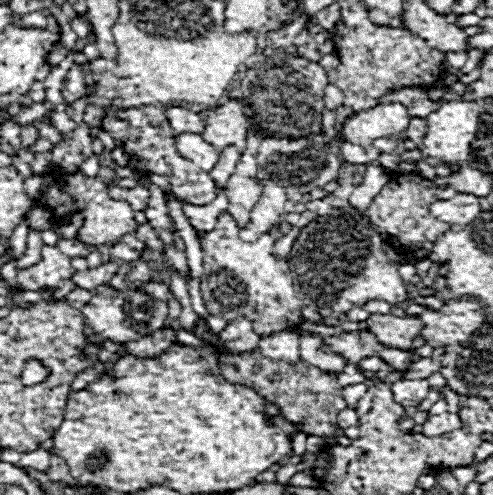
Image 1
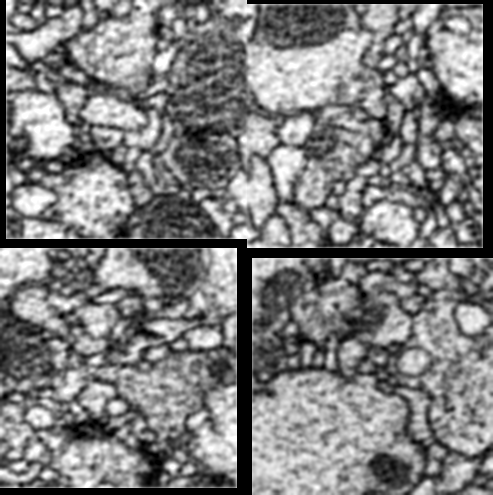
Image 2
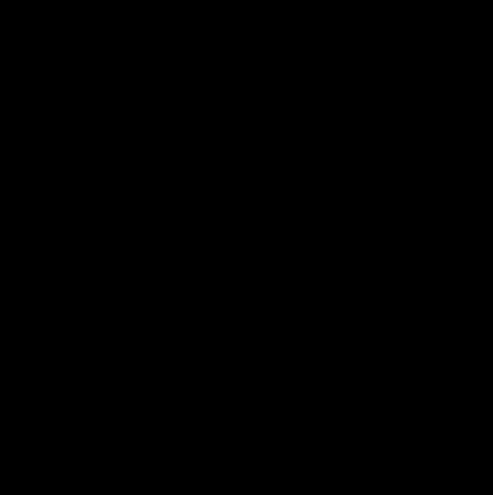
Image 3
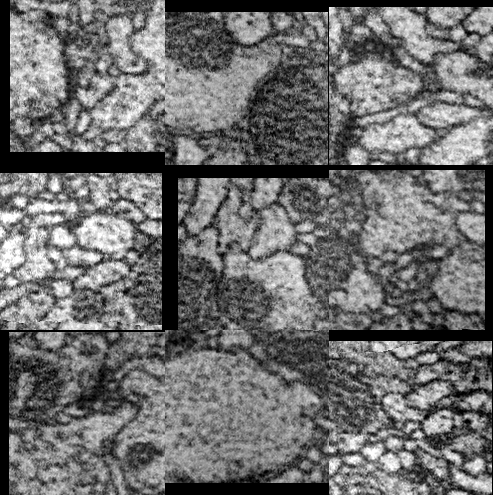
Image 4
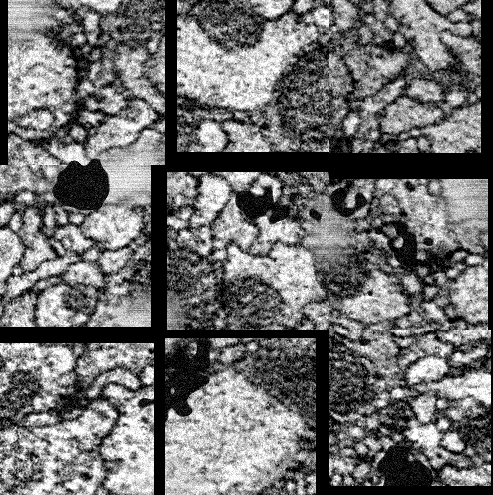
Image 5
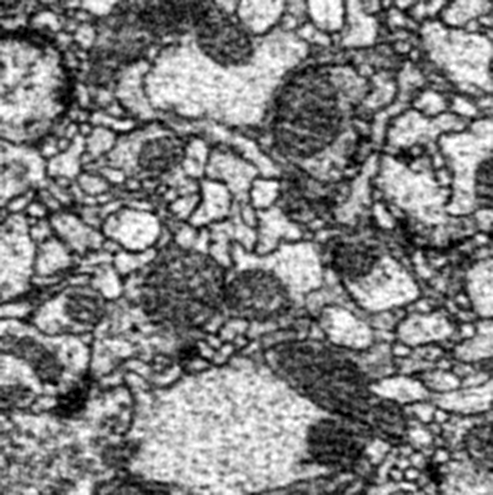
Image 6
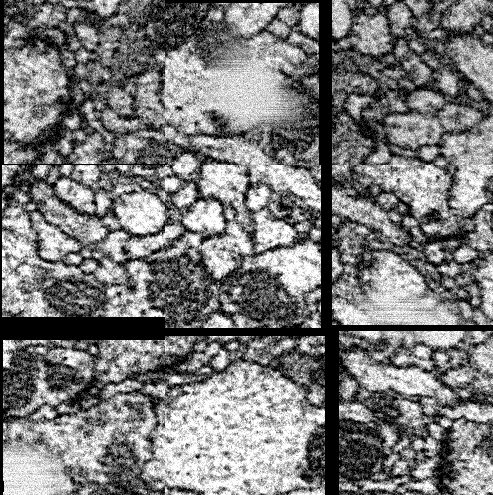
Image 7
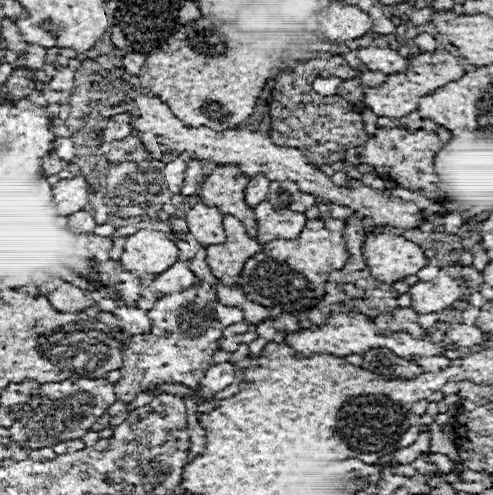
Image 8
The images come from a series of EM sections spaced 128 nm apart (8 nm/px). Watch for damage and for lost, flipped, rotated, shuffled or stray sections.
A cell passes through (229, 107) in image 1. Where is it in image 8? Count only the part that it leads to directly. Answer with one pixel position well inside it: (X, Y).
(225, 187)

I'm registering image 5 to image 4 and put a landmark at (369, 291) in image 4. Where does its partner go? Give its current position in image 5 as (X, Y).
(382, 299)

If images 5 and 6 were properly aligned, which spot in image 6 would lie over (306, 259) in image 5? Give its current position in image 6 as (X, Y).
(304, 252)

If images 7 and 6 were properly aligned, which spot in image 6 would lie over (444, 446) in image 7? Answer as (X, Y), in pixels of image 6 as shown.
(434, 446)

